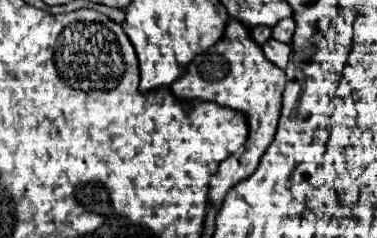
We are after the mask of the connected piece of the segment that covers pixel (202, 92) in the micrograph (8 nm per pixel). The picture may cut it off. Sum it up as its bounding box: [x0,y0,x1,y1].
[171,20,285,210]

